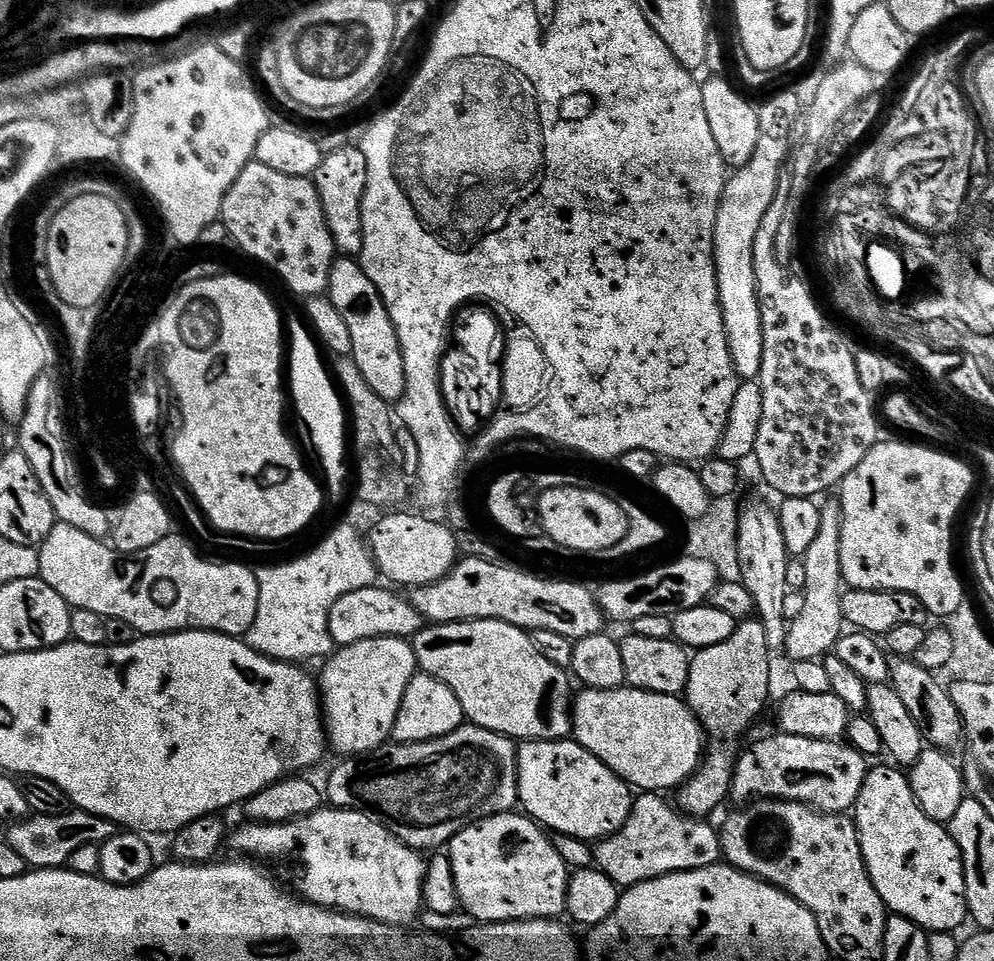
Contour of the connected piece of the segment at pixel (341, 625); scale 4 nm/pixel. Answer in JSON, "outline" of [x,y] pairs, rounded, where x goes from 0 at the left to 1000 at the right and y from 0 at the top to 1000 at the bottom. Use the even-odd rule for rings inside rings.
{"outline":[[[375,610],[364,614],[352,614],[352,618],[344,618],[340,626],[332,635],[330,655],[334,661],[334,669],[338,672],[368,668],[372,664],[388,664],[398,662],[401,666],[416,664],[429,651],[429,644],[414,629],[409,619],[401,620],[393,611]]]}

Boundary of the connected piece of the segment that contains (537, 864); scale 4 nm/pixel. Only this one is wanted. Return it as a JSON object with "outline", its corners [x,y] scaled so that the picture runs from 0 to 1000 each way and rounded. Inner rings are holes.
{"outline":[[[488,848],[483,854],[472,855],[449,880],[449,895],[456,899],[457,929],[462,944],[471,948],[476,958],[484,961],[504,961],[514,957],[553,957],[568,952],[571,944],[571,914],[573,903],[568,892],[559,891],[552,867],[530,848]]]}

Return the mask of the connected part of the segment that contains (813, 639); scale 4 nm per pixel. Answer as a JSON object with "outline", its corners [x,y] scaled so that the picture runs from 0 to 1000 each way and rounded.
{"outline":[[[844,523],[829,524],[825,531],[827,547],[823,552],[823,560],[811,572],[808,582],[811,587],[812,602],[808,616],[811,620],[811,632],[802,641],[796,642],[793,651],[793,662],[790,664],[788,677],[793,681],[794,688],[825,687],[840,675],[841,669],[851,657],[851,646],[847,635],[847,622],[851,615],[849,598],[847,597],[847,581],[845,580],[845,527]]]}

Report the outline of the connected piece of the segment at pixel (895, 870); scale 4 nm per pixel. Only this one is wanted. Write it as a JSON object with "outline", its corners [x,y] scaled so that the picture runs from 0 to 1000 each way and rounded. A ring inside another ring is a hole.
{"outline":[[[878,798],[867,818],[865,828],[861,831],[859,852],[861,862],[865,865],[865,883],[869,890],[869,900],[894,950],[910,953],[935,972],[961,971],[962,966],[971,961],[976,953],[970,917],[970,895],[966,892],[966,881],[962,879],[949,856],[938,853],[926,841],[926,832],[918,825],[912,810],[907,805],[909,803],[904,798],[896,798]],[[883,812],[888,828],[895,834],[879,832]]]}

